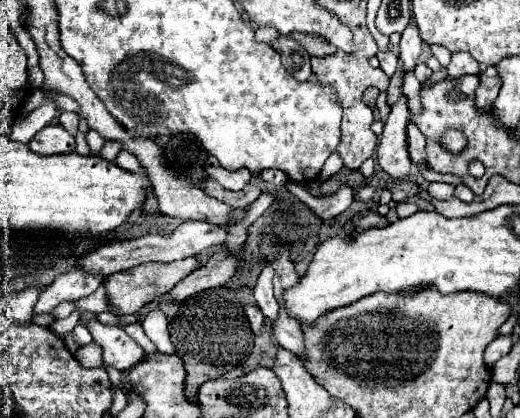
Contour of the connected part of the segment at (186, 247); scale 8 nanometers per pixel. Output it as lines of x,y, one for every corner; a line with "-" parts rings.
185,221
171,235
145,235
145,237
129,239
129,241
107,243
103,247
99,247
97,251
91,251
89,255
85,255
75,265
75,269
83,269
85,273
99,273
101,277
109,277
117,271
127,271
135,265
149,263
149,261
177,261
183,257
199,255
207,247
221,245
225,241
225,237
227,237
227,231
223,227
217,227
217,225
211,225
205,221

